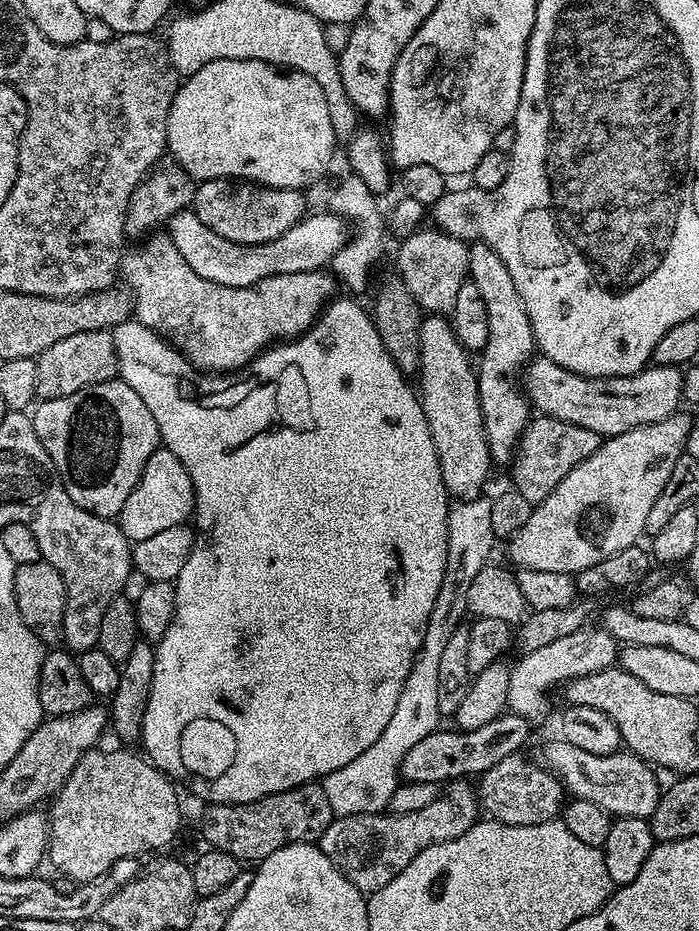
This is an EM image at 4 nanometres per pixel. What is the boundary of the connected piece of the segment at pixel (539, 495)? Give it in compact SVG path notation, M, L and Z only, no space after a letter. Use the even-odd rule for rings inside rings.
M537 415L529 419L520 436L520 443L516 446L516 454L510 465L511 487L533 506L541 504L550 494L550 490L554 490L554 486L558 486L558 482L562 482L562 478L566 478L570 470L574 470L574 466L578 466L578 462L590 458L590 454L598 450L601 442L601 436L594 434L594 430L582 430L582 426L558 422L558 418Z

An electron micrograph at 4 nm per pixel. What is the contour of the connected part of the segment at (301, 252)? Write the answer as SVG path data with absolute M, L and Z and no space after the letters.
M185 210L173 216L166 225L166 235L174 242L181 261L210 282L218 282L231 288L253 288L271 276L302 274L321 271L338 250L348 243L350 228L345 221L330 210L305 215L286 234L261 244L235 244L222 234L214 234L198 218L195 210Z

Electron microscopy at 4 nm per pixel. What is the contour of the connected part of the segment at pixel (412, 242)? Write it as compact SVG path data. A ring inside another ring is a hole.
M417 227L400 244L396 252L396 268L400 281L410 290L410 298L418 302L421 313L451 314L458 290L469 279L469 245L459 236L439 227Z

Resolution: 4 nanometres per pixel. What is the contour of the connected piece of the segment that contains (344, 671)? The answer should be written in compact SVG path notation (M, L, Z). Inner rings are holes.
M333 299L320 313L315 324L303 336L289 339L287 342L273 343L237 371L227 374L204 374L199 377L201 380L196 380L197 369L193 368L190 361L185 360L180 351L173 348L154 330L142 326L142 322L138 322L134 318L127 320L111 329L111 334L116 357L120 363L119 379L125 380L130 386L130 390L134 390L134 394L138 394L138 398L142 398L142 402L146 402L146 410L150 410L150 414L154 414L154 422L160 428L163 447L172 451L182 462L182 466L186 466L196 491L196 507L194 509L196 524L194 523L194 528L200 534L208 532L208 537L205 540L203 537L197 543L196 547L192 549L192 553L186 558L182 570L176 575L174 618L170 622L170 630L166 630L166 634L155 645L154 674L150 686L150 698L144 711L142 745L144 744L145 750L143 749L143 751L146 753L147 759L157 768L167 770L169 773L177 772L181 780L179 783L181 785L183 785L182 783L188 784L189 790L194 795L201 796L208 804L245 804L275 792L290 790L299 784L319 781L321 778L329 776L334 770L346 766L346 762L354 762L354 758L358 758L358 754L362 754L362 750L370 750L370 746L374 746L374 742L378 742L378 734L382 734L382 730L386 730L386 725L390 723L390 717L393 716L394 710L398 706L402 686L406 686L406 678L410 674L412 664L420 655L422 638L426 634L426 626L430 622L430 614L434 610L434 602L438 598L438 590L442 586L442 574L446 570L446 550L448 549L450 497L442 482L440 459L434 450L434 438L430 438L430 426L426 426L426 414L420 405L417 389L413 385L412 388L408 385L409 377L400 371L394 358L390 358L390 354L386 354L386 346L382 346L382 338L378 334L369 309L365 305L363 308L362 305L355 304L352 300Z

